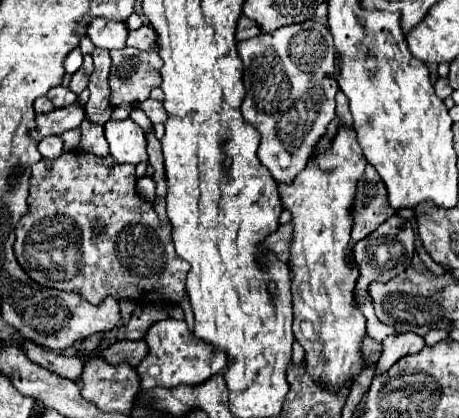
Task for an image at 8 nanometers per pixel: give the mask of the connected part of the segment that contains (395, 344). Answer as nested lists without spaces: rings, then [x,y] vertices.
[[[406,332],[406,334],[392,334],[388,336],[384,342],[382,342],[382,356],[380,356],[380,362],[378,362],[378,374],[386,372],[396,360],[400,360],[402,356],[406,354],[412,354],[412,352],[418,352],[426,346],[424,338],[418,336],[413,332]]]

